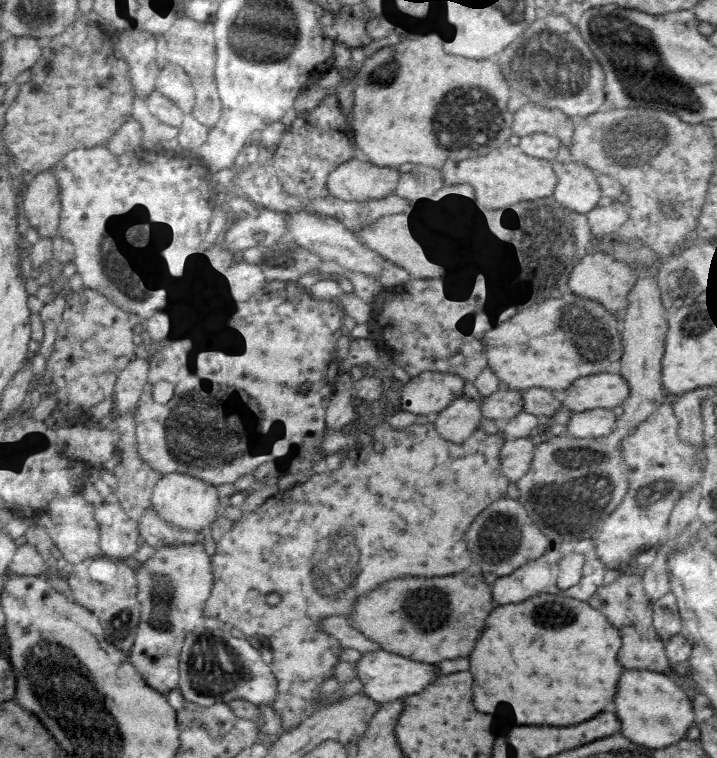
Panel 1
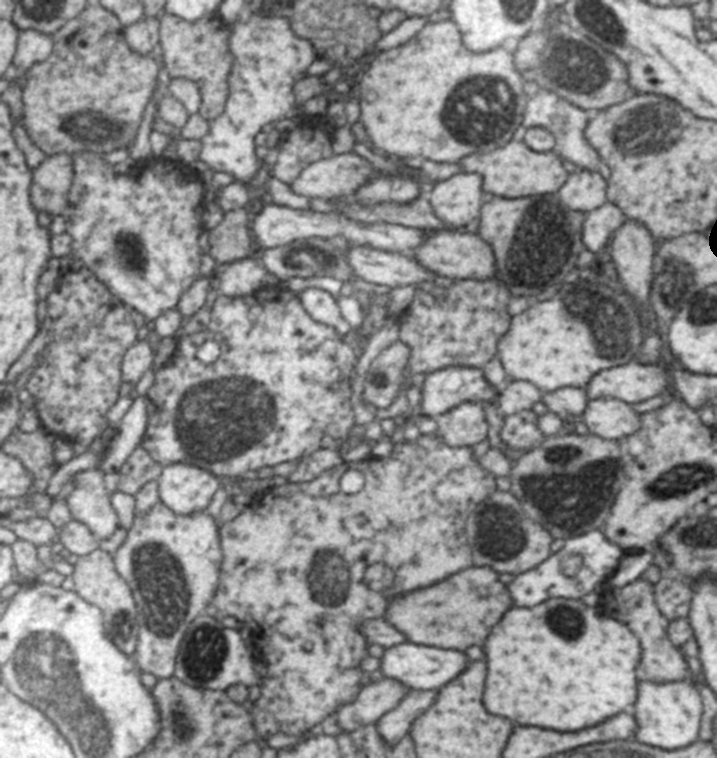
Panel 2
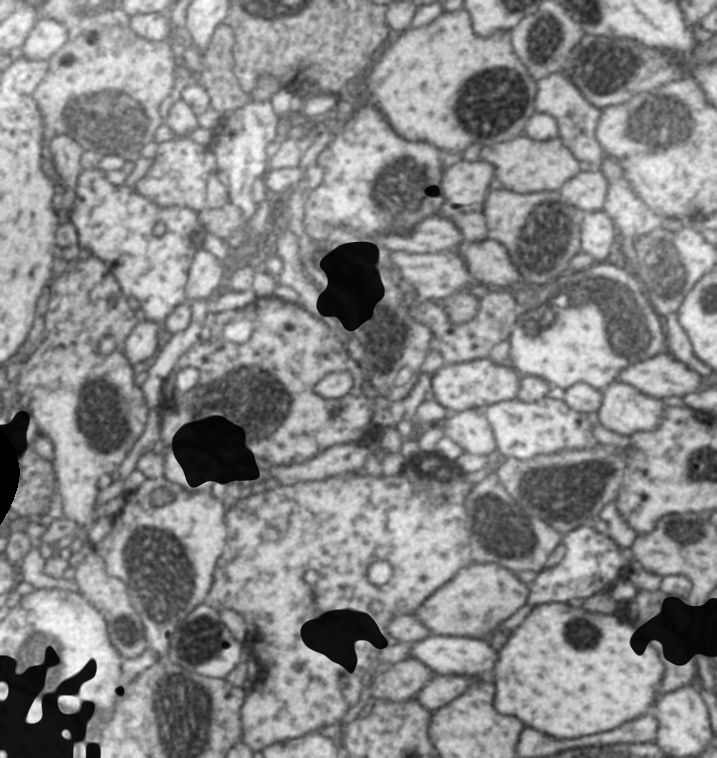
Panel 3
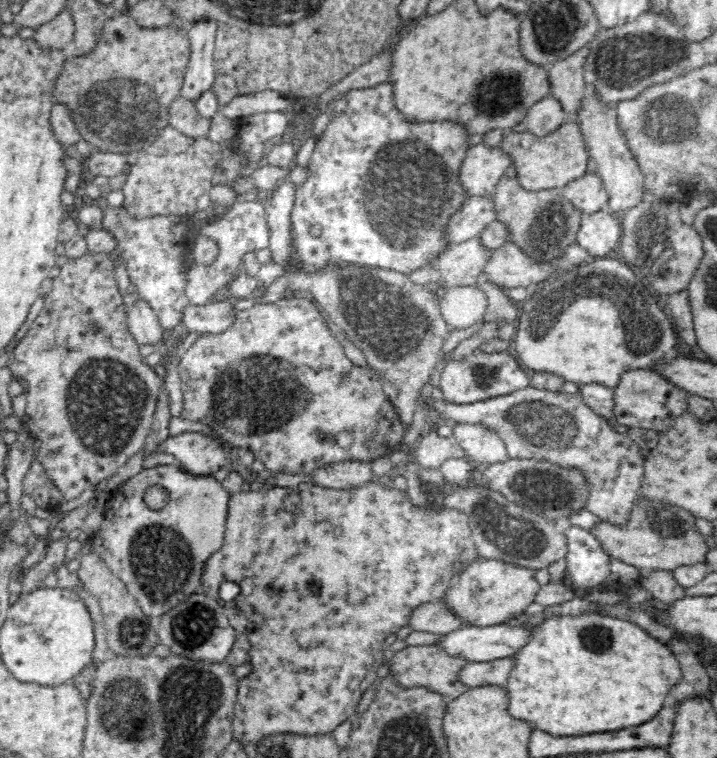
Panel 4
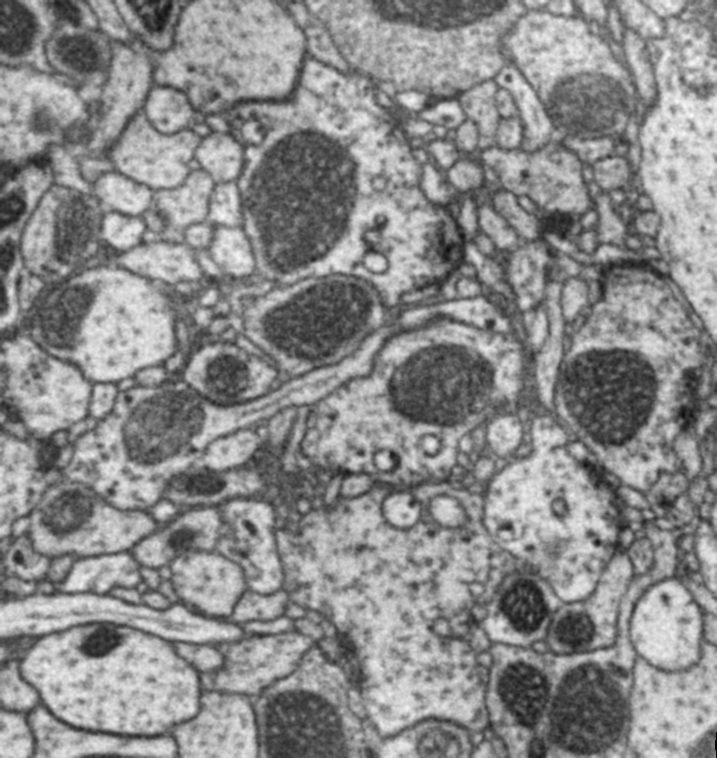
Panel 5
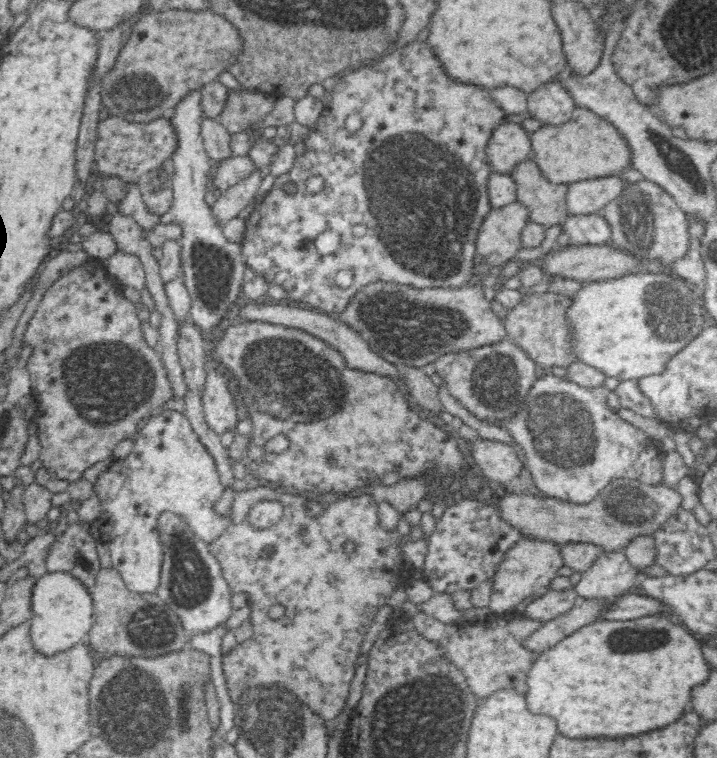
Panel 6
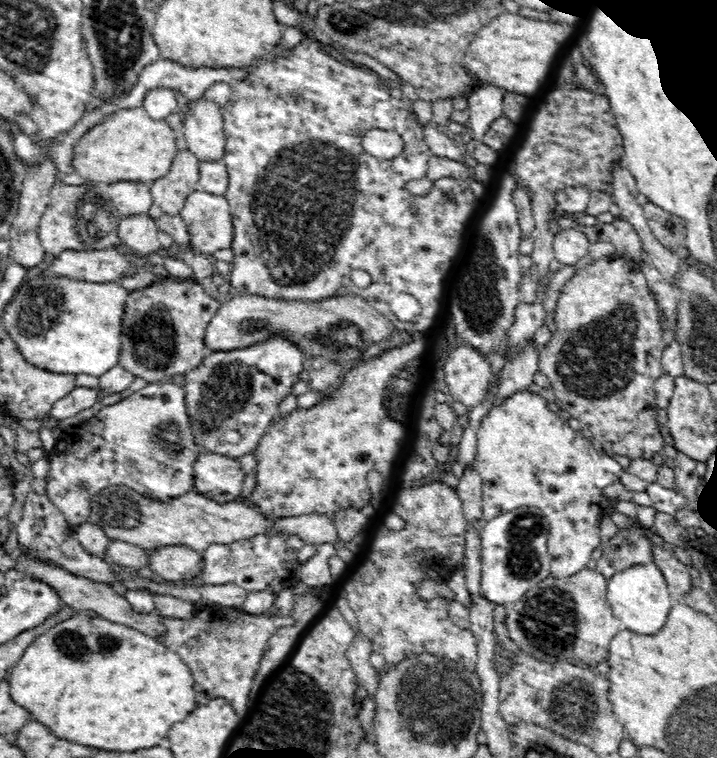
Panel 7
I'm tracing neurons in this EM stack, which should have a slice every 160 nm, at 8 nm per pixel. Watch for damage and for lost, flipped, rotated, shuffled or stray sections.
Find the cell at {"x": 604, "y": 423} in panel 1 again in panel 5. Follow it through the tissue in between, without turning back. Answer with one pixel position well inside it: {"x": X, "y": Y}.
{"x": 49, "y": 395}

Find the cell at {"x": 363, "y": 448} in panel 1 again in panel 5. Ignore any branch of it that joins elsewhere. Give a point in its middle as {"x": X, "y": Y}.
{"x": 383, "y": 587}

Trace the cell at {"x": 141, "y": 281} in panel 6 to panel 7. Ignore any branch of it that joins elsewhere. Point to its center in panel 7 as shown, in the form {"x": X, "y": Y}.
{"x": 571, "y": 247}

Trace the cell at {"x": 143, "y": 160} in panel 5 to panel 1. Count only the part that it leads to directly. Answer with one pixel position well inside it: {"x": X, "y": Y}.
{"x": 506, "y": 176}

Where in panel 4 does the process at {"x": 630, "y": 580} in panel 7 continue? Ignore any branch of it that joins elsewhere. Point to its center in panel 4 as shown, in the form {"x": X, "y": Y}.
{"x": 46, "y": 638}

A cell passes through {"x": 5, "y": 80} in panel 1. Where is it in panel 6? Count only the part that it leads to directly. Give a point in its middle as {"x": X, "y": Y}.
{"x": 110, "y": 6}

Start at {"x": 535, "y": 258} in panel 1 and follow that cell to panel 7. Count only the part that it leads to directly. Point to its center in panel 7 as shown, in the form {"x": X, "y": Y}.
{"x": 169, "y": 193}

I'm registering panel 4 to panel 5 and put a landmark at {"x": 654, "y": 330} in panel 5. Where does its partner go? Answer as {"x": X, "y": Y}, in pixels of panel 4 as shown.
{"x": 62, "y": 330}

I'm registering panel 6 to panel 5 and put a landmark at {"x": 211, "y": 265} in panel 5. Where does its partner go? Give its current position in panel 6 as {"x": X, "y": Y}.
{"x": 505, "y": 265}

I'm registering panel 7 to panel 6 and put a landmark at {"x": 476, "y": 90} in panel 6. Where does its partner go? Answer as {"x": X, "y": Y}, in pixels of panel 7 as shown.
{"x": 247, "y": 93}

